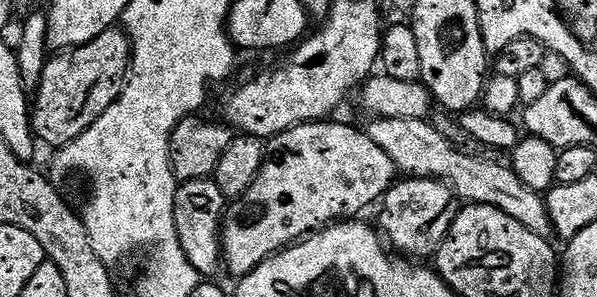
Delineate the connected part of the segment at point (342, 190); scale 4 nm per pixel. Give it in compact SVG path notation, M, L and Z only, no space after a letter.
M313 122L300 124L273 136L266 144L264 165L246 195L227 205L220 226L220 255L223 267L235 278L249 276L262 262L289 248L297 240L327 228L329 224L348 222L359 212L383 200L384 193L396 183L398 173L390 154L374 146L367 131L348 124Z

